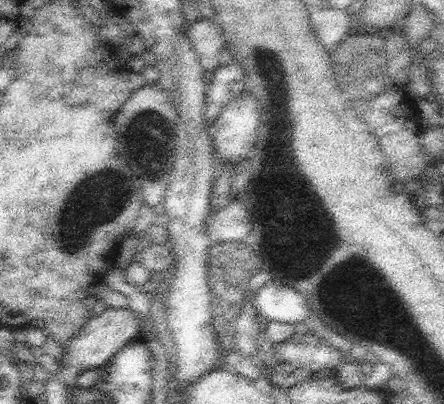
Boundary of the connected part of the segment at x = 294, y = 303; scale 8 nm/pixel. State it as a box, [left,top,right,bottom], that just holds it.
[251,280,311,325]

